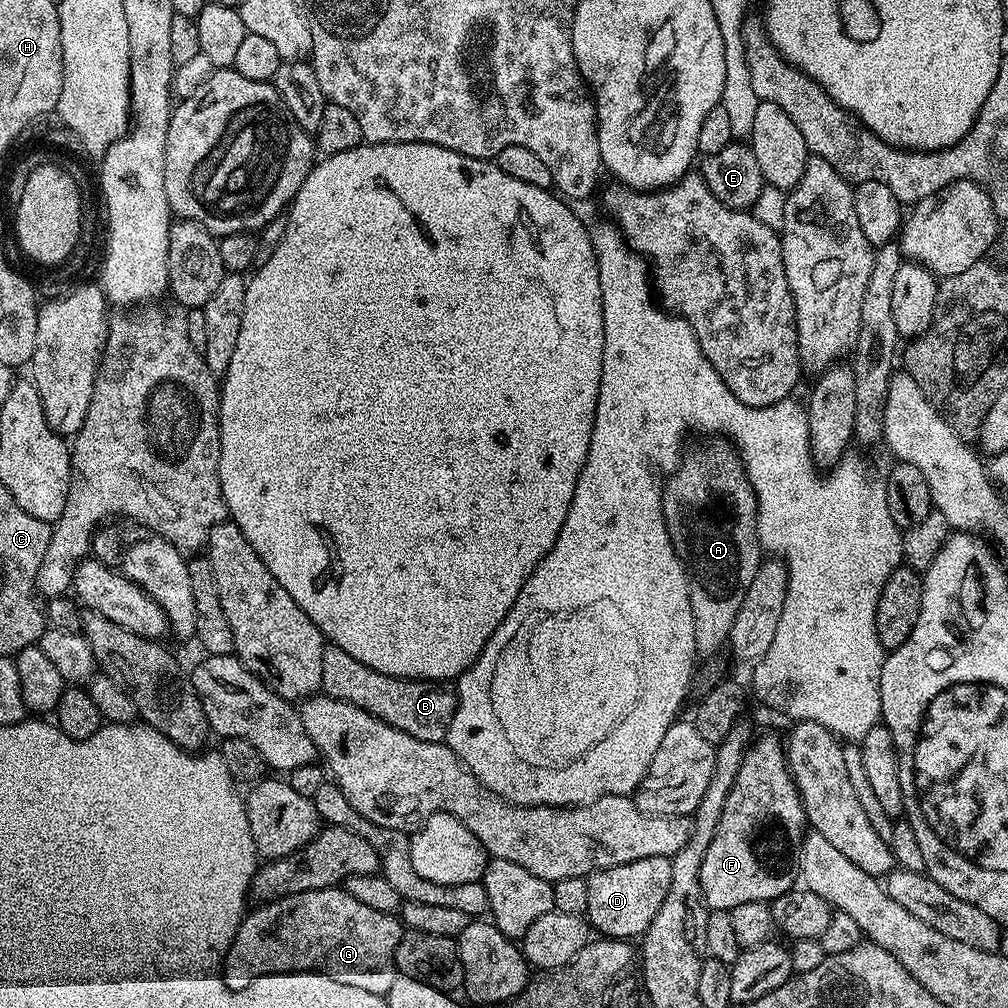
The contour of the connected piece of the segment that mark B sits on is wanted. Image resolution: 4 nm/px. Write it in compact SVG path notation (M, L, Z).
M328 644L322 654L322 682L323 695L333 696L342 702L350 702L362 710L369 712L374 718L418 738L422 742L435 744L447 741L450 722L454 718L456 709L456 689L451 683L442 680L403 680L386 674L378 674L378 670L370 670L370 666L362 666L358 658L350 658L346 650Z

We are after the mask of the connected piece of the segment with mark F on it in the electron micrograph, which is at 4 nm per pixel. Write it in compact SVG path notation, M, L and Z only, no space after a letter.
M764 736L760 741L753 743L744 754L744 761L738 770L738 778L734 778L734 786L726 798L726 806L722 818L718 822L718 830L706 850L706 858L702 858L700 871L700 889L704 895L704 902L713 912L726 912L734 906L742 906L742 902L771 902L786 894L798 884L798 857L802 852L802 845L806 835L806 817L804 803L800 800L800 791L796 788L796 781L792 779L792 771L788 768L788 753L785 745L776 736Z

